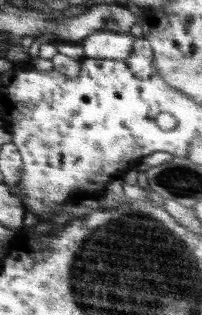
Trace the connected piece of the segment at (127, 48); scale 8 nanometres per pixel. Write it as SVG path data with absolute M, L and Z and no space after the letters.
M97 31L95 34L88 36L80 45L84 49L83 58L99 58L114 60L126 60L129 54L132 54L134 49L135 38L130 32L110 32L110 31Z

